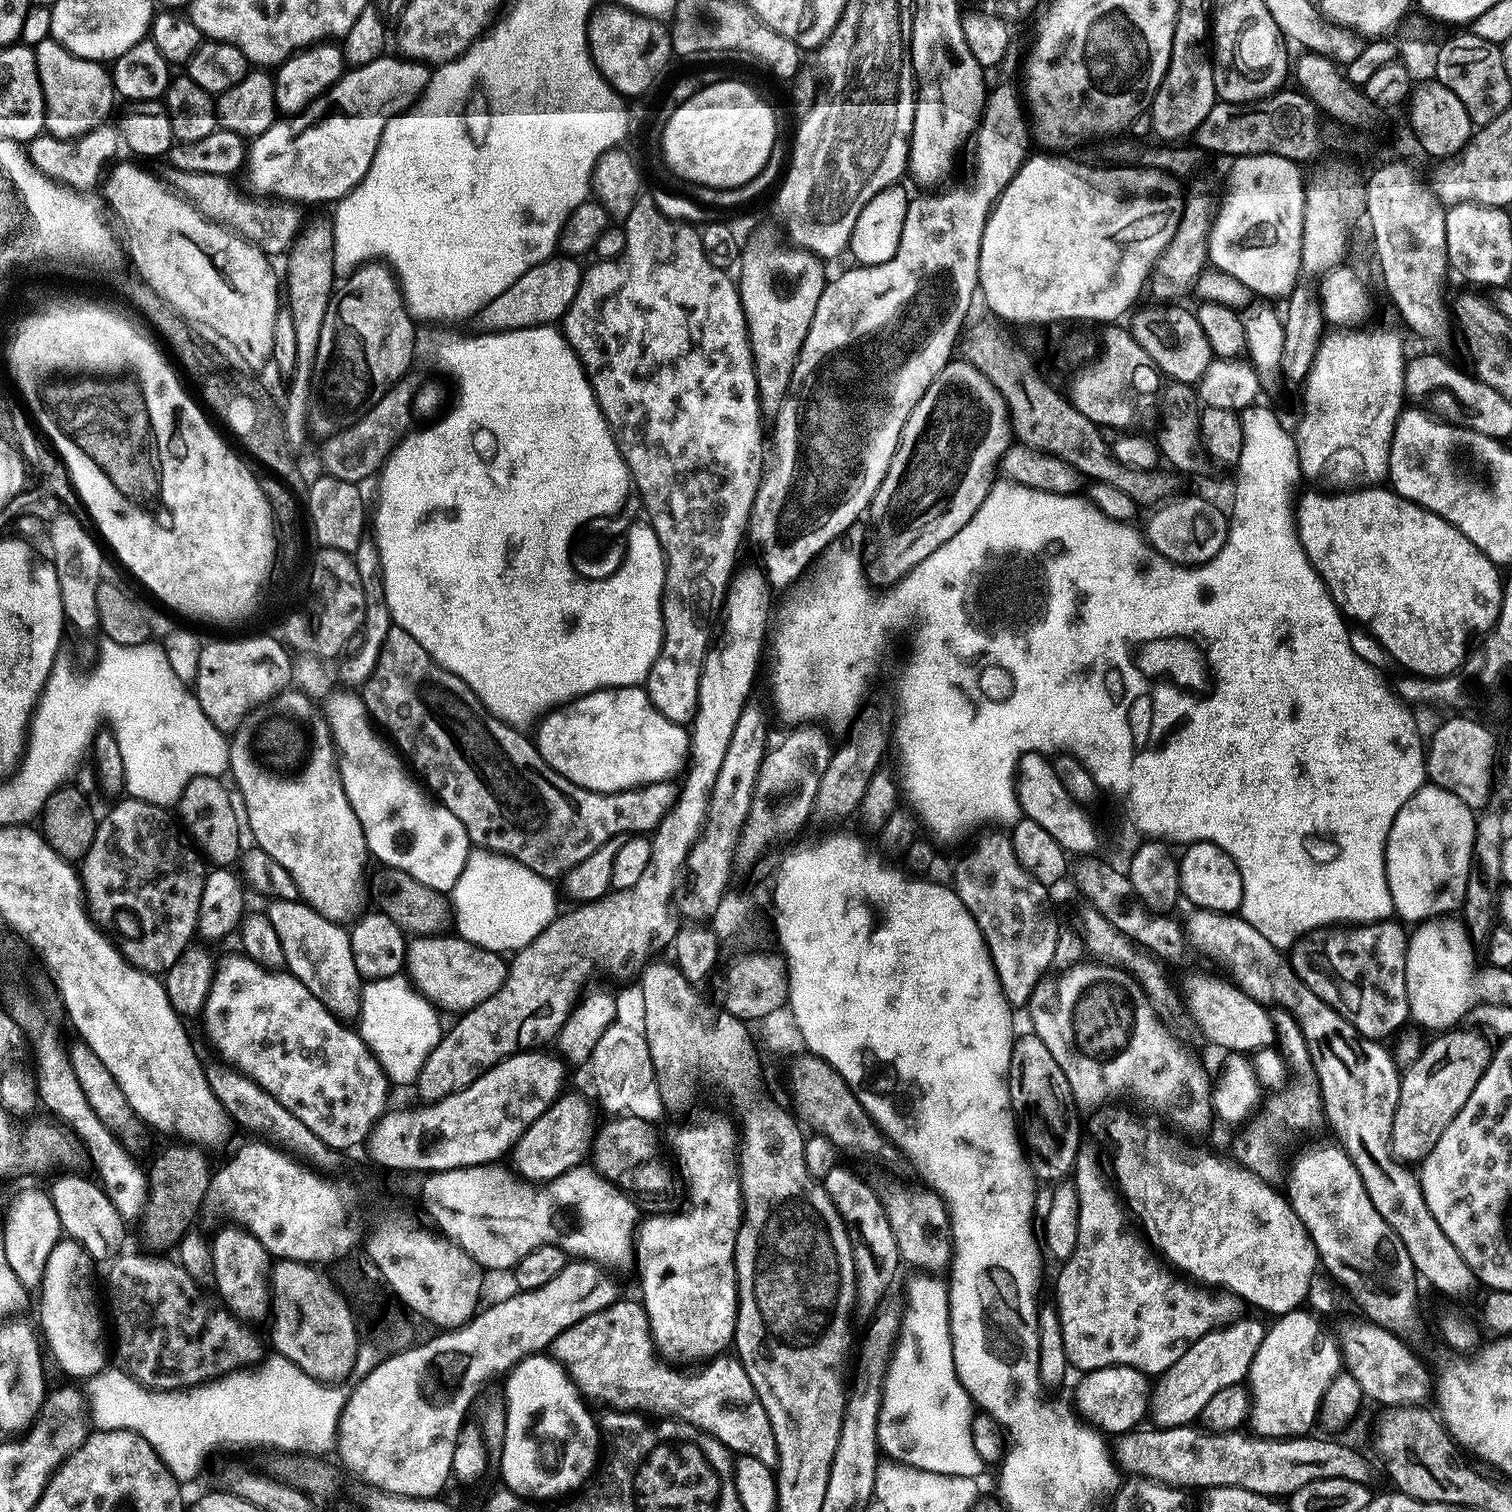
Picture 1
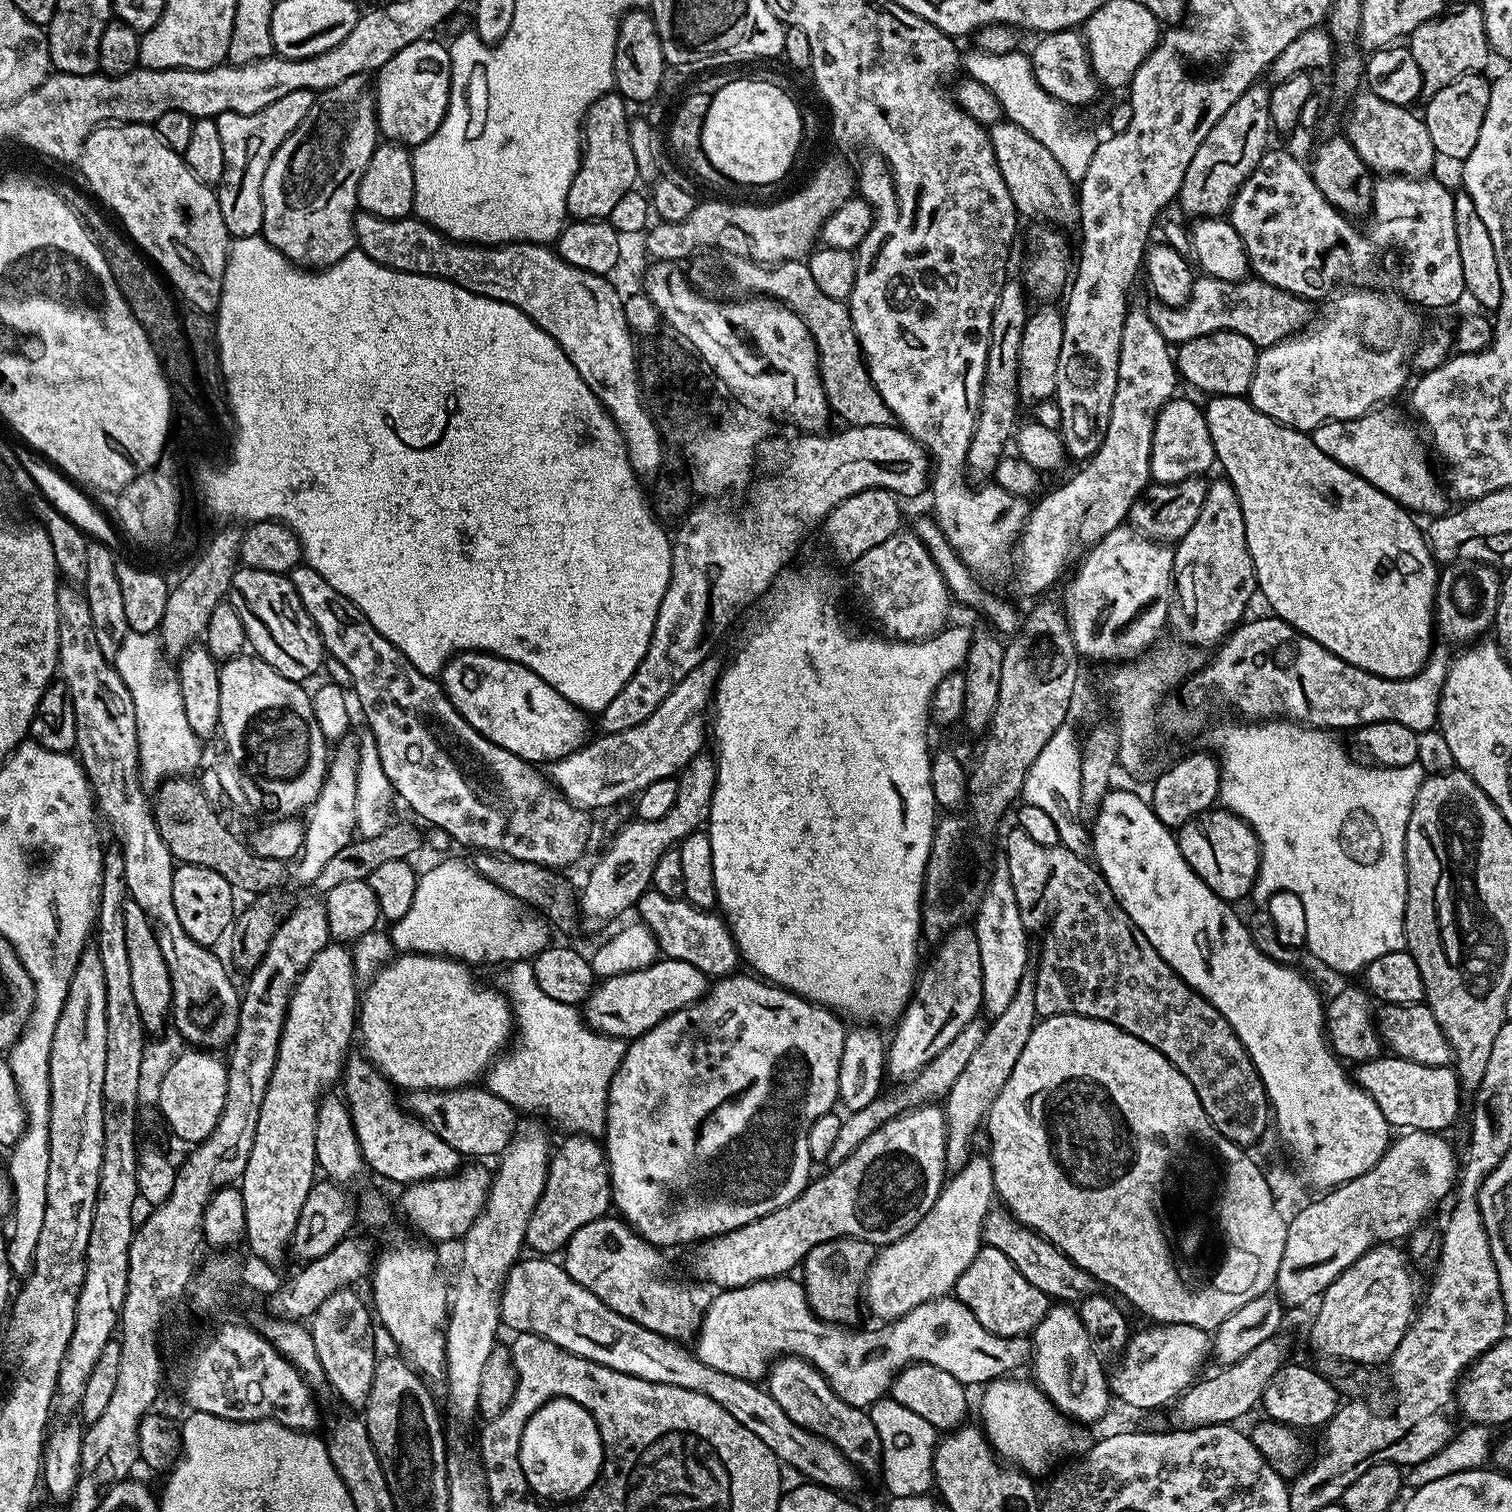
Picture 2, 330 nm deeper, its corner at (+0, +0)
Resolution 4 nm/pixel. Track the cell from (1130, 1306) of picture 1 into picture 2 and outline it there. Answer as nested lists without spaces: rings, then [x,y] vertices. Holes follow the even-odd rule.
[[[1153,1323],[1152,1328],[1144,1328],[1141,1332],[1133,1331],[1128,1337],[1128,1344],[1119,1357],[1120,1365],[1110,1372],[1110,1392],[1124,1404],[1132,1408],[1160,1408],[1163,1404],[1171,1405],[1179,1397],[1180,1393],[1192,1387],[1197,1379],[1200,1367],[1204,1359],[1210,1356],[1210,1336],[1207,1331],[1198,1326],[1189,1324],[1162,1324]]]

